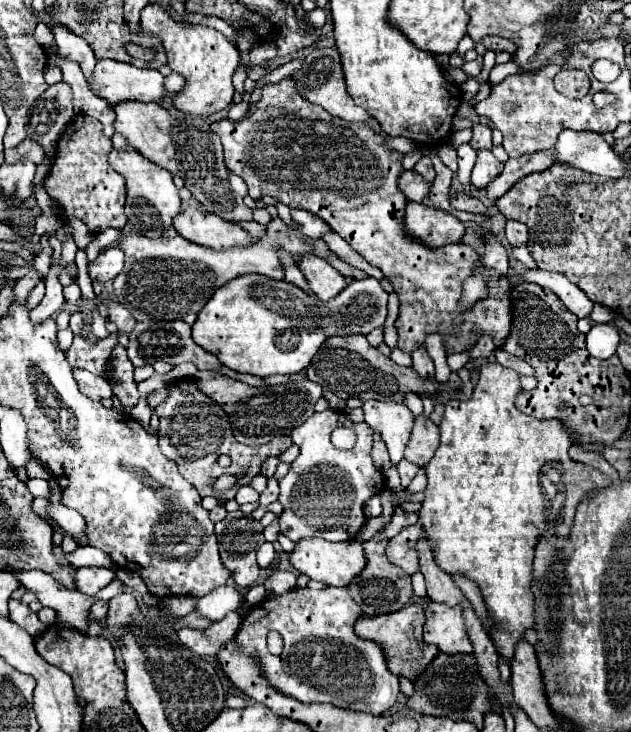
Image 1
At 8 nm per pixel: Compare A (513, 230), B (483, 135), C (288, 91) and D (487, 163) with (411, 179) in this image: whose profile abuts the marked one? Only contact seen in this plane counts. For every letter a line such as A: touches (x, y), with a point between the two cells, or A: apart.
A: apart
B: apart
C: touches (400, 188)
D: apart

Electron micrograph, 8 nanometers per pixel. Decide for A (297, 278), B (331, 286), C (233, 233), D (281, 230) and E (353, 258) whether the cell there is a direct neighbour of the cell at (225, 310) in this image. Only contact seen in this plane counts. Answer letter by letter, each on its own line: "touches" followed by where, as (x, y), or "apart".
A: touches (302, 289)
B: touches (334, 296)
C: apart
D: touches (238, 276)
E: touches (374, 278)

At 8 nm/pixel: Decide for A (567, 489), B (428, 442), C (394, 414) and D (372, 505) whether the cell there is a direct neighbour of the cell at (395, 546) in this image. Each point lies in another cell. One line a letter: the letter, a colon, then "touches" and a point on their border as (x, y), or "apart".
A: touches (423, 529)
B: apart
C: apart
D: apart

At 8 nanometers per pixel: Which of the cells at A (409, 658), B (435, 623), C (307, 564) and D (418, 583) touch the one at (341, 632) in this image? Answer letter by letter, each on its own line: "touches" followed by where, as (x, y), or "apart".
A: touches (377, 644)
B: apart
C: touches (337, 586)
D: apart

